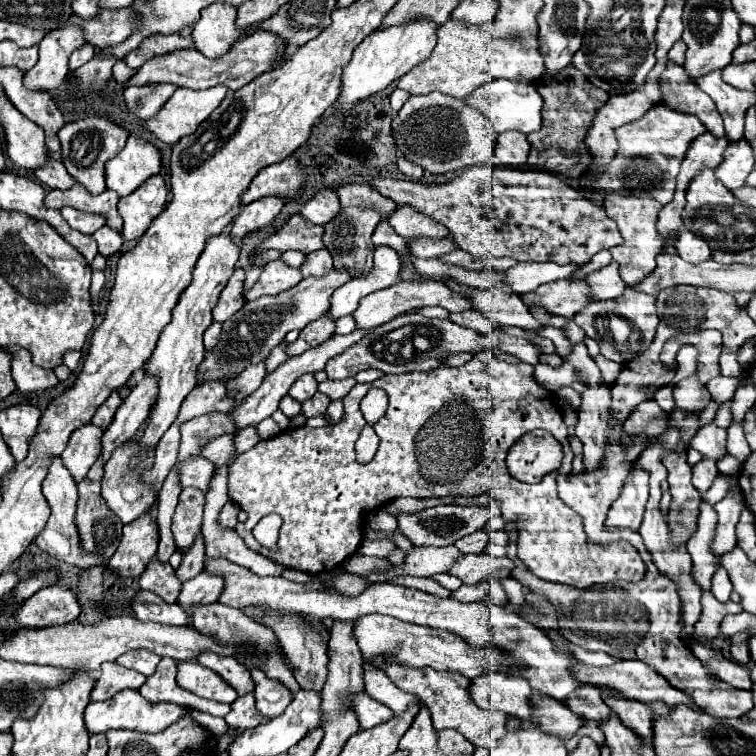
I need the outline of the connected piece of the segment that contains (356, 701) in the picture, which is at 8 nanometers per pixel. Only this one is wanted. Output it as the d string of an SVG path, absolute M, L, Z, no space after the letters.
M365 691L355 693L351 703L349 703L349 707L353 709L361 729L371 729L373 725L379 725L379 723L391 719L391 715L393 715L391 709L387 709L383 703L371 699Z

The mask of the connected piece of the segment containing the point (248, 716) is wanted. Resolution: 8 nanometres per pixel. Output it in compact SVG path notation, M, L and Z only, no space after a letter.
M253 693L239 697L231 705L231 711L227 713L225 721L227 721L227 725L231 729L237 729L237 731L247 731L247 729L253 729L253 727L261 725L263 723L263 715L255 709Z

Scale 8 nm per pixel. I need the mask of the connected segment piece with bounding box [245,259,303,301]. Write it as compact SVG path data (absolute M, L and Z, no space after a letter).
M281 259L271 261L271 263L265 265L257 283L247 291L245 299L255 301L263 295L277 295L281 291L287 291L287 289L295 287L301 279L303 279L301 273L297 269L291 269L289 265L285 265Z

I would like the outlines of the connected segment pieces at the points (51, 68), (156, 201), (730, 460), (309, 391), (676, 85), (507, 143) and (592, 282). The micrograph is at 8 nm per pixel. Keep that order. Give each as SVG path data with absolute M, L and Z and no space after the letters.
M69 25L61 31L59 29L49 31L47 37L43 37L43 41L39 43L39 61L37 61L37 65L25 73L25 79L23 79L25 87L31 89L31 91L55 91L65 81L65 77L69 73L67 63L69 63L71 53L83 43L85 43L83 41L83 31L75 29L75 25Z
M129 195L119 199L119 215L123 217L123 237L127 241L141 239L151 221L163 211L165 195Z
M727 454L722 460L717 462L717 467L720 473L732 475L732 476L739 476L741 472L742 464L737 461L734 457Z
M309 373L309 375L299 377L299 381L295 381L295 385L291 385L289 395L291 395L295 401L303 403L303 401L311 399L311 397L315 395L315 391L317 391L317 381L315 381L315 377Z
M670 64L661 73L661 99L663 105L673 111L695 115L711 135L725 135L723 119L715 109L715 103L707 97L707 93L689 83L682 66Z
M507 131L497 137L495 155L501 161L501 165L523 165L529 155L529 143L523 133Z
M615 263L593 271L585 277L589 289L591 289L591 299L593 301L607 301L623 295L623 289L627 287L625 281L619 277L619 267Z

